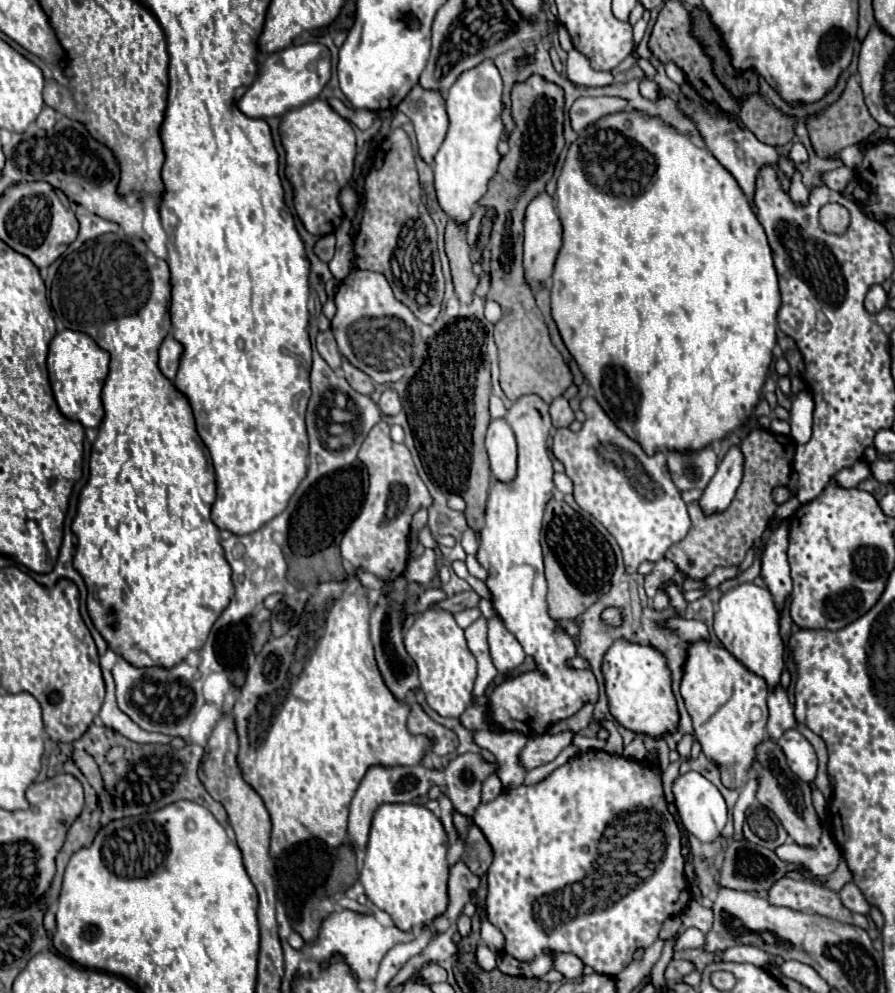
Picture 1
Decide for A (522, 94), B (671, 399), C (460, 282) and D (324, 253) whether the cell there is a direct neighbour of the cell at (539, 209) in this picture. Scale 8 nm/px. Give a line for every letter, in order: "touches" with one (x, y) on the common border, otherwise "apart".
A: touches (522, 238)
B: touches (561, 240)
C: apart
D: apart

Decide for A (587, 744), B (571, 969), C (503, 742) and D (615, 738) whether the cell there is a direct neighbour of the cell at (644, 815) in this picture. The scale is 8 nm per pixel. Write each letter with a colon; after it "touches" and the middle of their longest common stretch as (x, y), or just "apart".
A: touches (591, 749)
B: touches (571, 953)
C: touches (514, 788)
D: touches (612, 753)

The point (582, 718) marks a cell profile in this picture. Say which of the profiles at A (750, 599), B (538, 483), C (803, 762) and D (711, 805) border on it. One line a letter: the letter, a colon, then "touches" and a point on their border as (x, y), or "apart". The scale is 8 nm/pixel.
A: apart
B: touches (571, 714)
C: apart
D: apart

